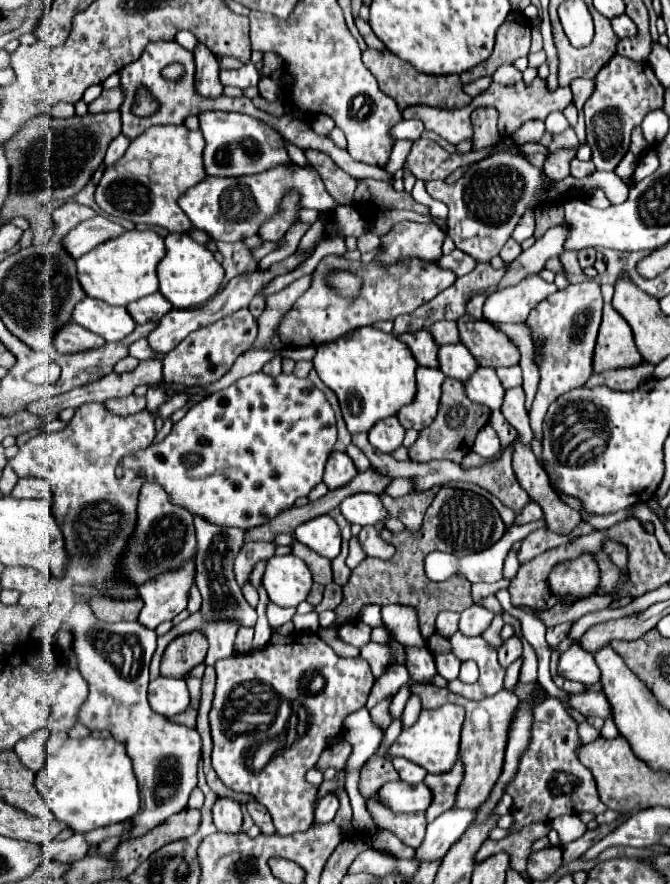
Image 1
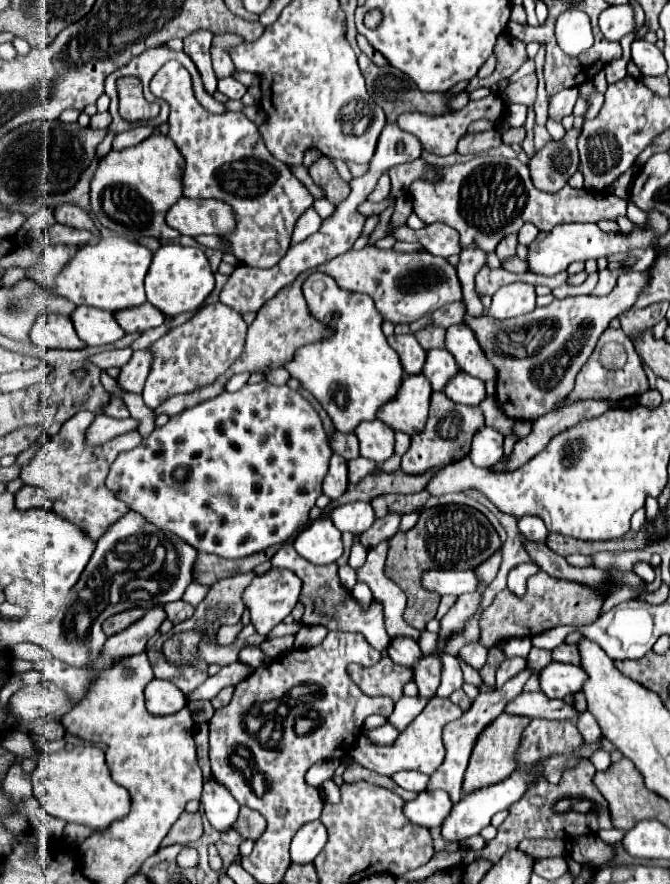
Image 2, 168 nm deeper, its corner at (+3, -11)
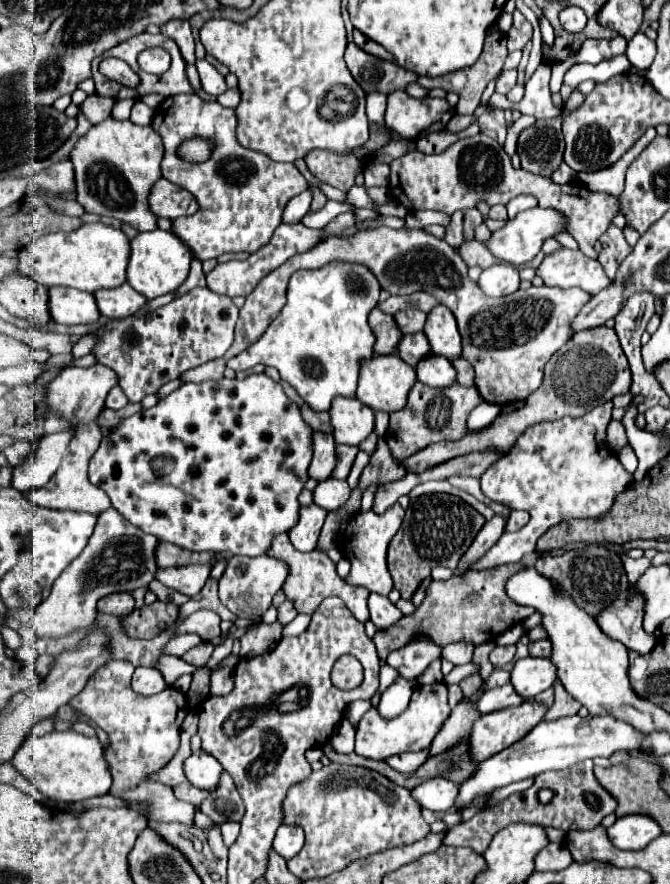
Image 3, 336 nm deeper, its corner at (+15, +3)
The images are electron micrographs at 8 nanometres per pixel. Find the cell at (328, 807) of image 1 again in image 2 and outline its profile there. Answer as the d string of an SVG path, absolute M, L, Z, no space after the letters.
M309 821L305 827L297 831L291 841L291 861L293 863L311 863L321 853L327 843L325 825L317 821Z

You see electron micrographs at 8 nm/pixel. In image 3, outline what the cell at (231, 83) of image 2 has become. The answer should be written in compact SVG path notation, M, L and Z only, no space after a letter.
M197 59L195 61L195 67L199 71L199 77L201 77L201 85L203 85L203 91L207 91L209 95L221 95L227 85L225 85L225 77L221 73L217 73L217 69L207 63L205 59Z

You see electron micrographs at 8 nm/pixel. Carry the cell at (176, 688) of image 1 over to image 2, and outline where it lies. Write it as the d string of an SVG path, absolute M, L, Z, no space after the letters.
M153 679L145 687L145 703L147 711L153 715L171 715L187 705L187 697L183 695L183 691L177 691L173 683Z

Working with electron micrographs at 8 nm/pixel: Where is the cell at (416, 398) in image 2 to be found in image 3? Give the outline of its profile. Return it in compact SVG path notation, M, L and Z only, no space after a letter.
M375 355L371 359L363 359L359 365L359 385L357 385L357 399L371 407L373 411L387 411L393 413L405 407L409 389L417 381L415 369L405 365L397 355Z

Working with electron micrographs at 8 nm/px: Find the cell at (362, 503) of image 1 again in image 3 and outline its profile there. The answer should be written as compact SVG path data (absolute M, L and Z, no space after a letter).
M335 477L321 481L313 491L315 503L327 511L341 509L345 505L345 501L349 499L349 495L351 495L351 489L349 489L347 481L339 481Z

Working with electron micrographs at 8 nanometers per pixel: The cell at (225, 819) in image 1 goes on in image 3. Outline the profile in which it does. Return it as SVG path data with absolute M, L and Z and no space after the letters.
M199 749L199 751L191 753L191 755L183 761L183 771L185 771L187 779L189 779L193 785L197 785L197 787L201 787L201 789L213 791L213 789L217 789L217 781L219 781L219 777L221 777L223 767L219 765L219 761L217 761L213 755L209 755L207 751Z

